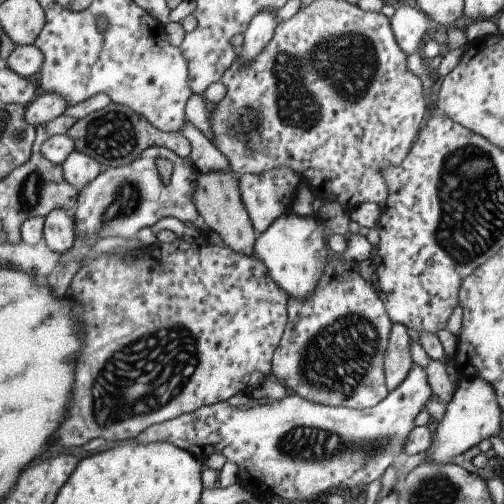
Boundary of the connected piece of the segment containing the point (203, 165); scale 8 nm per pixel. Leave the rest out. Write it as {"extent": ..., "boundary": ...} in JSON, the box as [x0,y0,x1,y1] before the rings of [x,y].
{"extent":[182,118,233,174],"boundary":[[[188,118],[186,128],[182,128],[182,130],[194,144],[191,160],[203,174],[233,172],[228,155],[224,154],[220,147],[216,146],[216,143],[212,142],[212,139],[202,132],[190,118]]]}

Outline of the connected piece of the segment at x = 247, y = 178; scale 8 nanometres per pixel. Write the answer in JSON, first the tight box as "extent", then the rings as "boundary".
{"extent":[241,166,304,235],"boundary":[[[280,166],[264,172],[264,174],[248,173],[241,177],[242,192],[244,202],[246,202],[249,212],[251,213],[252,222],[260,235],[268,232],[272,226],[284,216],[293,212],[295,195],[298,193],[300,186],[304,185],[302,174],[298,174],[296,170],[288,168],[288,166]]]}

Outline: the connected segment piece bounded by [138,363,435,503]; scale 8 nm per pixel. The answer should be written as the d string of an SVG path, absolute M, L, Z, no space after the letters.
M414 363L412 370L410 370L410 372L408 372L408 376L406 376L406 380L404 380L400 386L397 386L394 390L392 390L392 392L390 392L390 394L388 394L388 396L386 396L386 398L380 402L380 404L377 404L375 407L369 409L352 410L344 407L314 404L314 402L308 400L308 398L304 398L303 396L300 396L296 393L290 394L290 396L287 396L282 400L272 401L271 404L260 404L249 410L244 410L244 407L238 408L236 406L231 406L226 401L223 403L201 408L199 411L185 414L163 423L155 424L154 426L148 428L147 431L142 432L138 439L140 442L142 442L142 444L146 444L146 446L148 446L148 444L158 444L158 442L170 442L170 444L176 444L178 448L187 449L188 451L192 452L192 454L199 456L203 463L205 463L206 460L212 456L214 450L217 452L222 452L227 460L238 464L239 483L244 486L246 490L253 492L256 496L274 495L277 496L280 500L284 500L290 503L298 503L302 501L313 502L320 498L320 496L324 496L323 493L328 490L344 486L344 489L342 490L344 490L345 493L357 485L366 488L368 484L380 478L380 476L386 472L390 465L394 465L396 456L403 453L406 454L406 450L404 450L406 446L404 446L404 444L406 444L406 440L408 440L410 432L412 432L414 427L416 427L414 420L416 416L422 410L424 410L426 403L429 400L433 400L434 398L435 397L432 392L432 388L430 388L426 372L424 372L424 370L422 370L418 364Z

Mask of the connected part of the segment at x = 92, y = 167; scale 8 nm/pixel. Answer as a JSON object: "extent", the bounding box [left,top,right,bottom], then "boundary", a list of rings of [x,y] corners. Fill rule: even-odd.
{"extent":[63,150,105,192],"boundary":[[[78,150],[72,153],[63,166],[70,184],[76,186],[80,192],[97,180],[105,169],[94,156],[88,156]]]}

